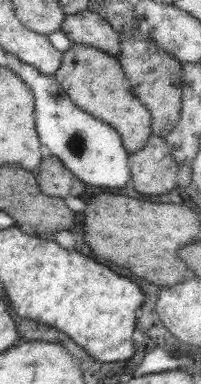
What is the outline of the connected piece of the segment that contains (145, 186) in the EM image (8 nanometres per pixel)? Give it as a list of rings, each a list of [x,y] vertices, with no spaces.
[[[151,135],[139,151],[129,154],[127,164],[135,191],[161,195],[176,187],[178,163],[169,150],[164,138]]]

